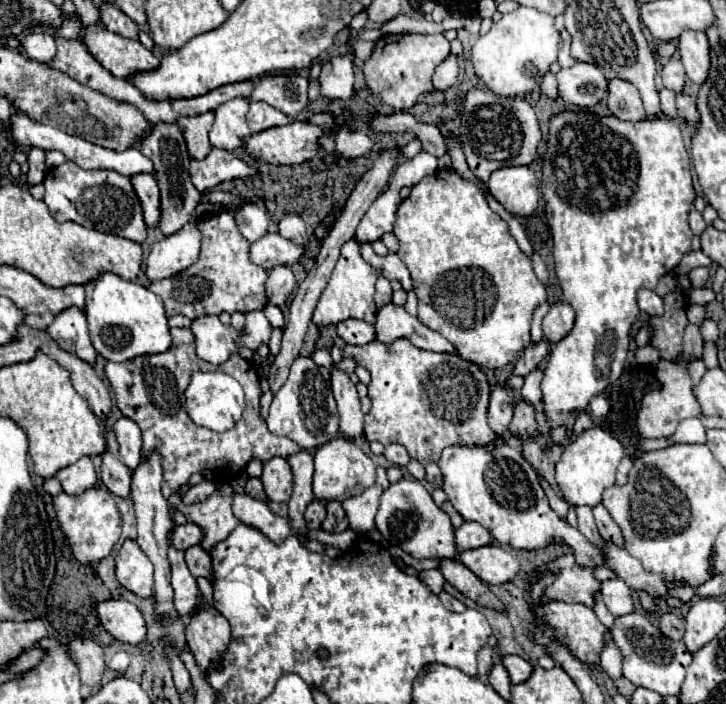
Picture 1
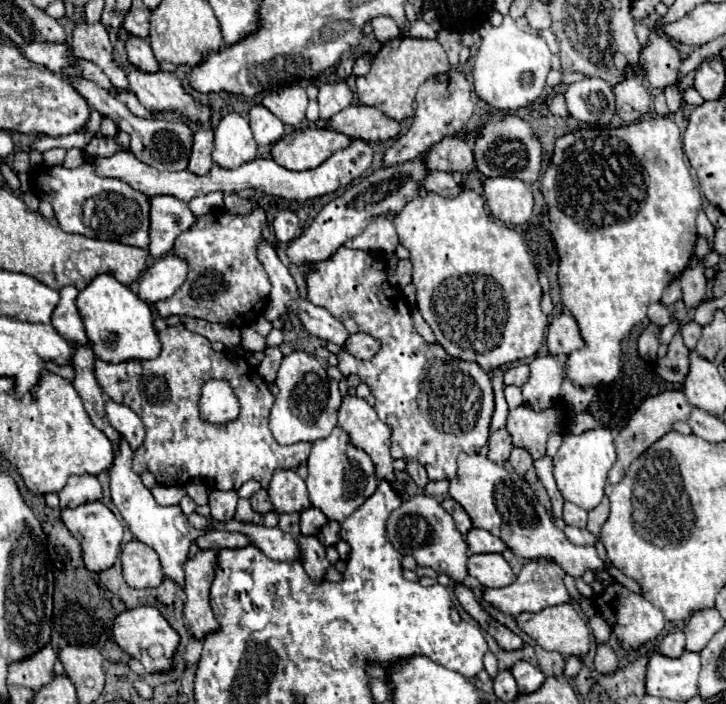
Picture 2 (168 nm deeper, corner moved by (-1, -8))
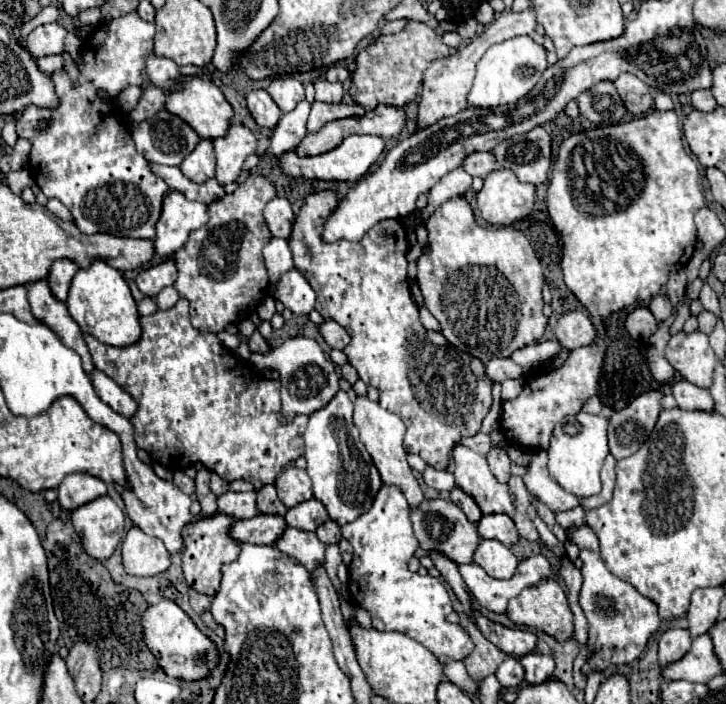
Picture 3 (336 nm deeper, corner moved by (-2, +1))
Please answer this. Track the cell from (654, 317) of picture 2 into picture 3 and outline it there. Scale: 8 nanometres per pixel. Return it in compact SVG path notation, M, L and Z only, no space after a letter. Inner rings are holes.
M657 294L657 296L651 300L649 310L653 312L653 316L655 316L659 322L667 320L667 318L673 314L673 306L671 306L669 298L667 298L667 296L661 296L661 294Z

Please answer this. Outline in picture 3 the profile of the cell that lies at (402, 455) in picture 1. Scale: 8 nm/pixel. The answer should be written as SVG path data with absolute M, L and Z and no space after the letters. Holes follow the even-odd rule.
M427 466L423 470L423 480L427 486L437 488L437 490L453 490L455 488L455 480L453 474L447 470L437 470L433 466Z

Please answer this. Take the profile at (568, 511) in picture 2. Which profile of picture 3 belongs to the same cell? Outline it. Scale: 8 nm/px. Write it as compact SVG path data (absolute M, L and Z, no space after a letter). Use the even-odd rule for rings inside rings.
M539 450L533 452L531 464L527 474L523 476L523 482L531 496L537 496L545 506L555 510L573 510L579 506L579 498L565 492L549 474L547 470L547 452Z

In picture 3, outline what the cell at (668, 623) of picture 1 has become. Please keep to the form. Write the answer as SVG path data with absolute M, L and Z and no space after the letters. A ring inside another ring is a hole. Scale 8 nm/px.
M683 628L667 630L659 640L659 664L667 666L669 662L679 660L683 654L689 652L691 636Z

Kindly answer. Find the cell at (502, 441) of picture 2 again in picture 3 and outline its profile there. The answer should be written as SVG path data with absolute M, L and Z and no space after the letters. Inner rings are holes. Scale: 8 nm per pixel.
M493 444L489 454L487 454L487 462L489 468L493 470L493 474L501 480L507 482L509 480L509 470L511 470L511 460L507 456L507 450L501 444Z

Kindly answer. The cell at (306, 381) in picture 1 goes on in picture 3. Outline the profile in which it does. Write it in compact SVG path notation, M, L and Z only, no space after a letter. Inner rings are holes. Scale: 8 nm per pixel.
M305 336L287 338L279 348L271 348L267 354L251 354L251 364L257 370L275 370L275 372L279 372L279 380L281 380L281 422L291 422L299 414L311 416L313 412L325 408L339 390L339 378L337 378L335 366L333 366L331 360L325 358L323 350L319 348L319 344L313 338L305 338Z

